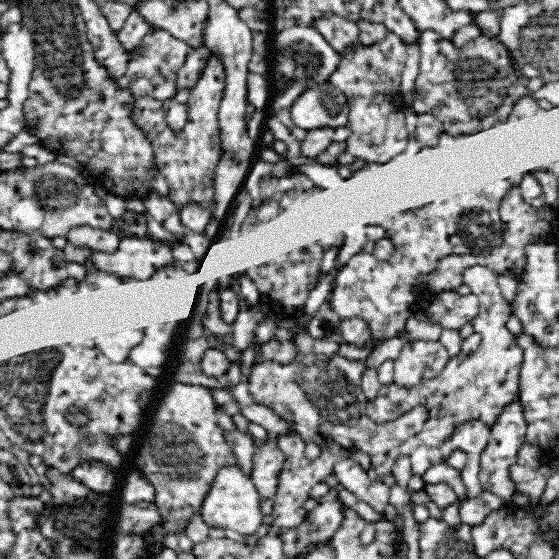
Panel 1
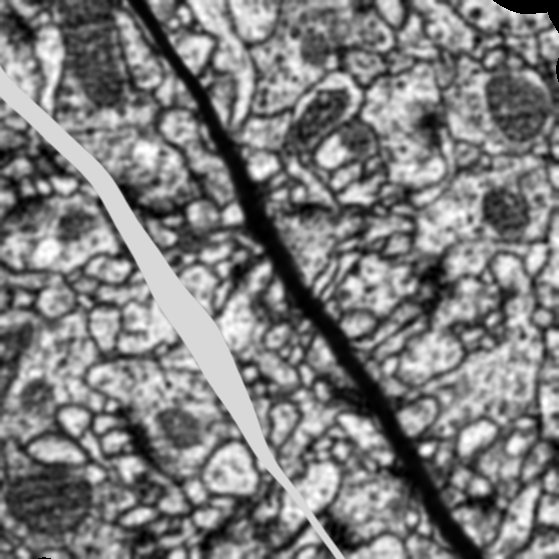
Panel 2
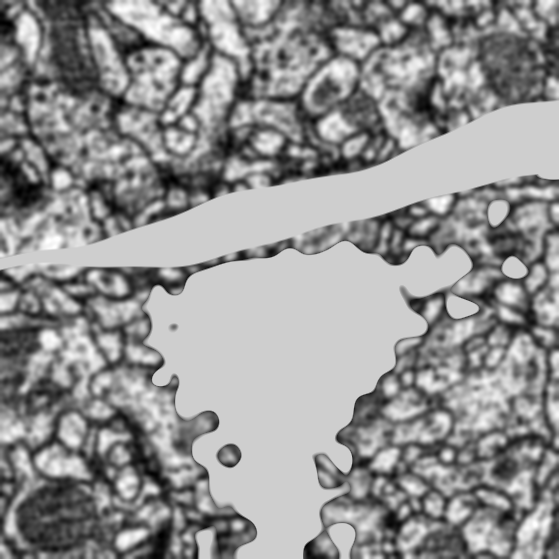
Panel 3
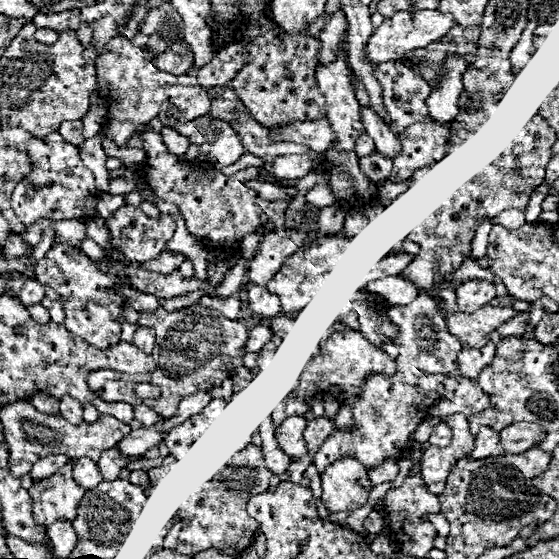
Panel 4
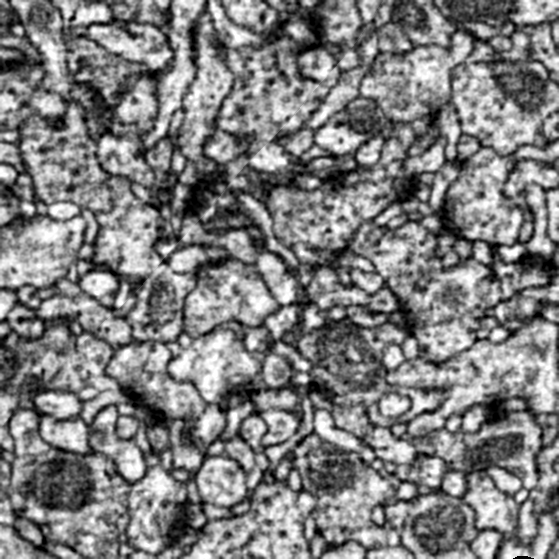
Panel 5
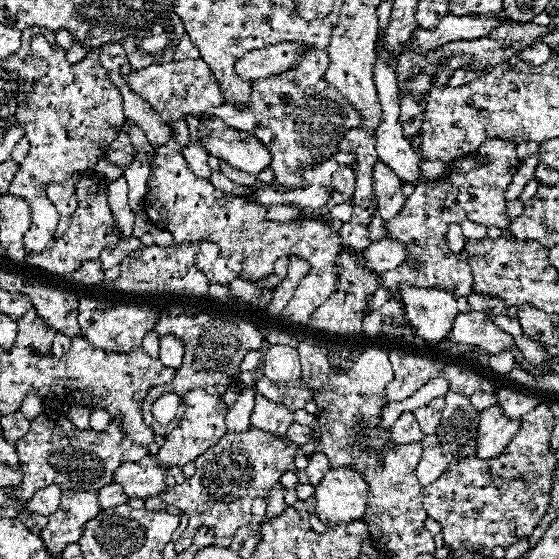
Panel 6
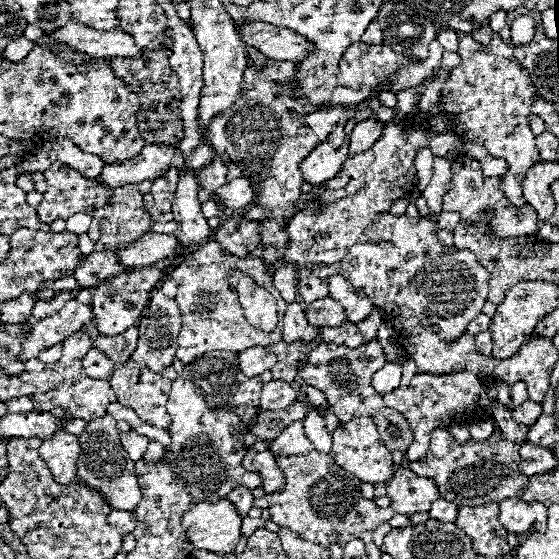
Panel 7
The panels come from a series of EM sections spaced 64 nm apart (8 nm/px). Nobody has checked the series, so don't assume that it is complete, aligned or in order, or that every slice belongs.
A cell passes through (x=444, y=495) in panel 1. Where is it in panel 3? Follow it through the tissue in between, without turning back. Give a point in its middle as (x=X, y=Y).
(x=414, y=487)

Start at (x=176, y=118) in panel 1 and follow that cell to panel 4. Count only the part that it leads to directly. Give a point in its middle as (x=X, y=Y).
(x=377, y=168)

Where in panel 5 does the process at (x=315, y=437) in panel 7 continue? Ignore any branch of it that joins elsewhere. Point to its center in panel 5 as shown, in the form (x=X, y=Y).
(x=324, y=426)

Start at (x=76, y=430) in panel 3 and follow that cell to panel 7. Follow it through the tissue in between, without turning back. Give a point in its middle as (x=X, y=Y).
(x=41, y=426)

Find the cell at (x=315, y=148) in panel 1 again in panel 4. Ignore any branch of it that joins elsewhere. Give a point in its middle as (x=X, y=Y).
(x=175, y=143)

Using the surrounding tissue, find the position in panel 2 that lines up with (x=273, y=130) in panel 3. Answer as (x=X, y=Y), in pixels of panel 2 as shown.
(x=263, y=156)

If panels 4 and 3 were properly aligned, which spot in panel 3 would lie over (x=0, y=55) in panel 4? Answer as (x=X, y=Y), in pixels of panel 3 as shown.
(x=530, y=32)

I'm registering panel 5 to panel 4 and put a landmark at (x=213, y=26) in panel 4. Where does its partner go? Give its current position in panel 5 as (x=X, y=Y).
(x=344, y=27)

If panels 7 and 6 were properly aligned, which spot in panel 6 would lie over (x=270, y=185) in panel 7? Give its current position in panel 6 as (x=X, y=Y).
(x=303, y=174)

